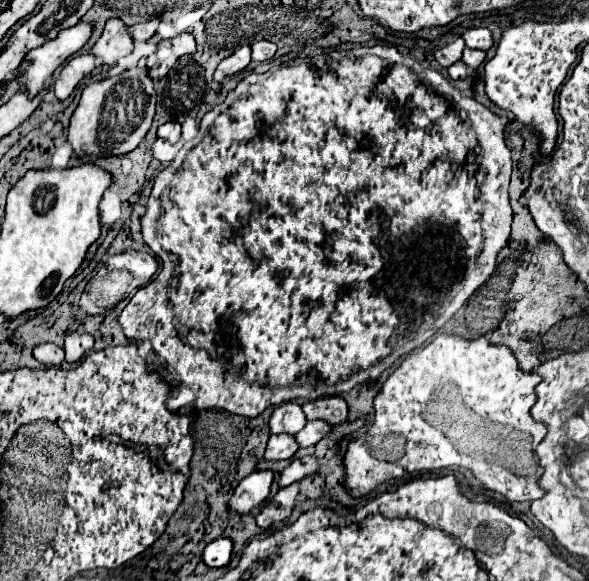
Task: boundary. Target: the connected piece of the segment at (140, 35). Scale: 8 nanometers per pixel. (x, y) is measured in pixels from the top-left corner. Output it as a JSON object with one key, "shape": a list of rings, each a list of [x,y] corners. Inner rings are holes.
{"shape":[[[153,18],[153,20],[149,20],[149,22],[141,22],[141,24],[131,26],[129,30],[131,30],[131,34],[133,34],[133,40],[137,40],[137,42],[147,42],[147,40],[157,32],[159,22],[161,22],[161,18]]]}

